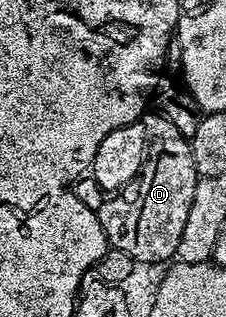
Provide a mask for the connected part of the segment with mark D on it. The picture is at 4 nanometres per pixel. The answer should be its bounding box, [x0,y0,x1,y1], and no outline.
[101,114,198,264]

